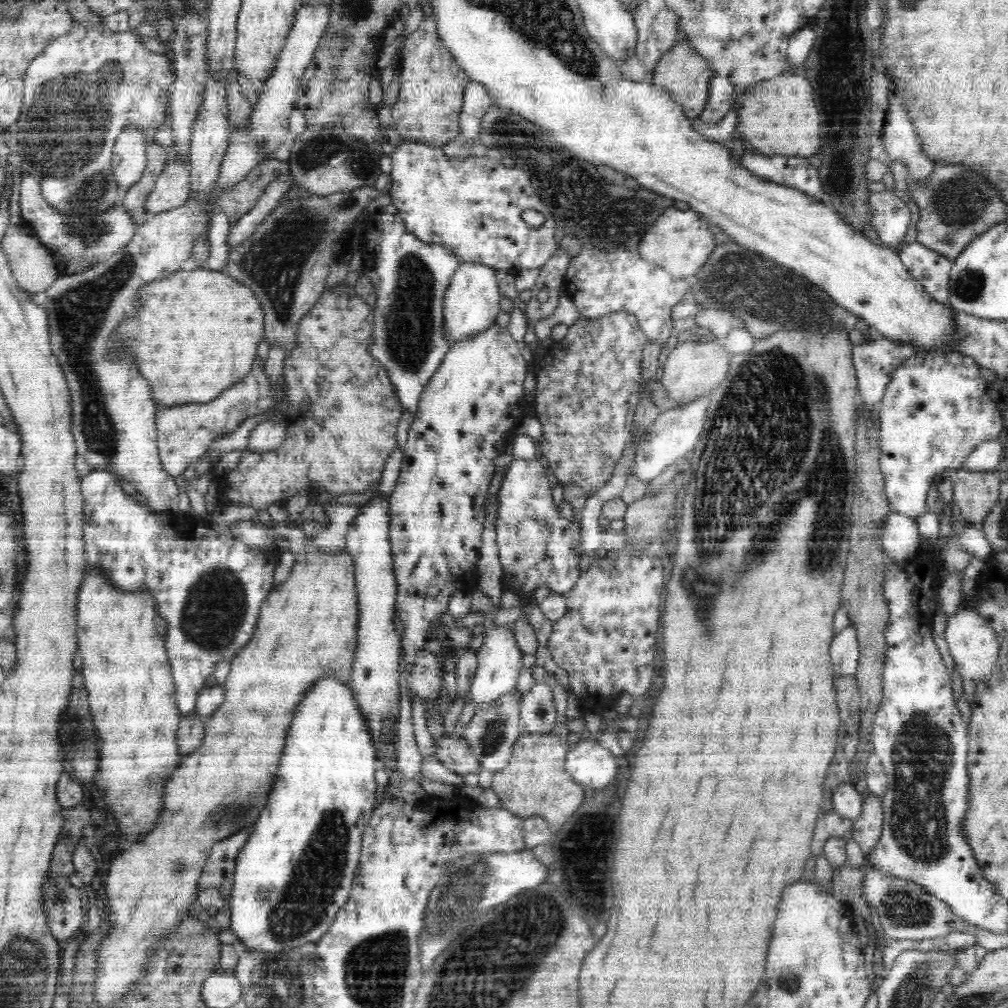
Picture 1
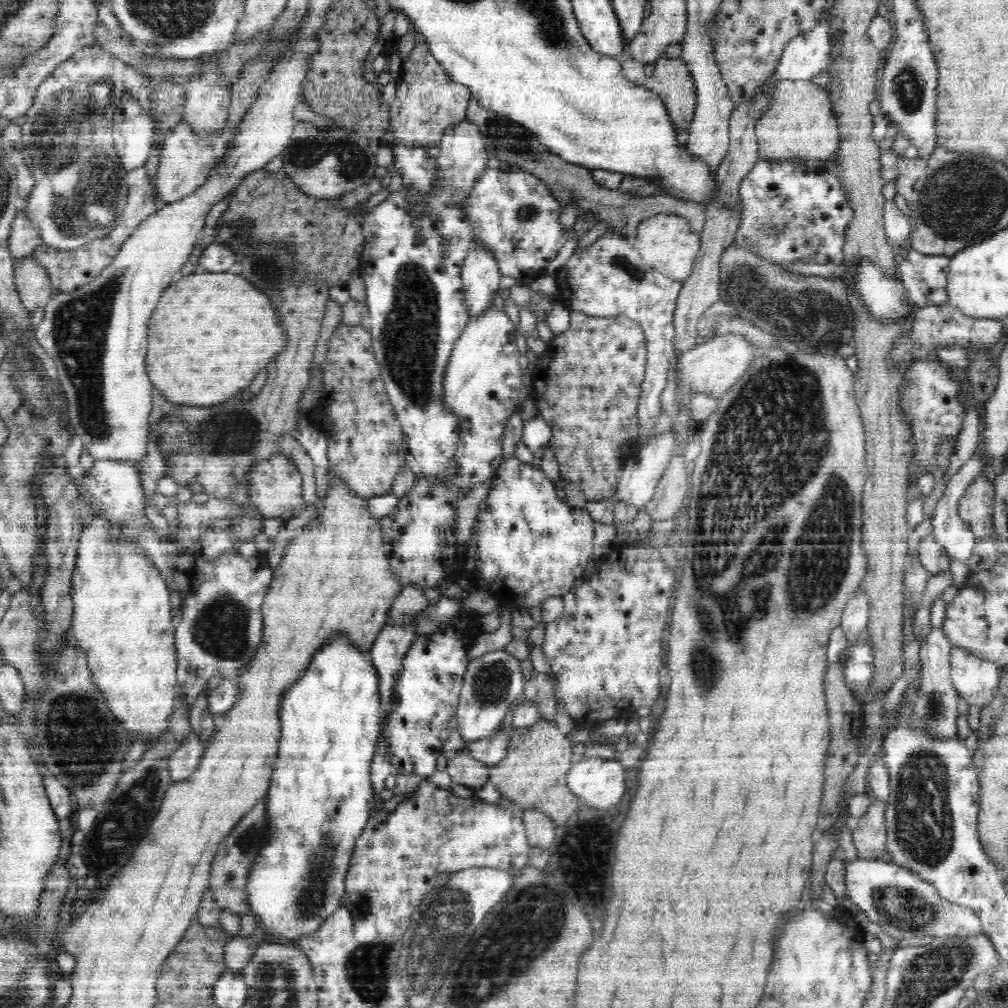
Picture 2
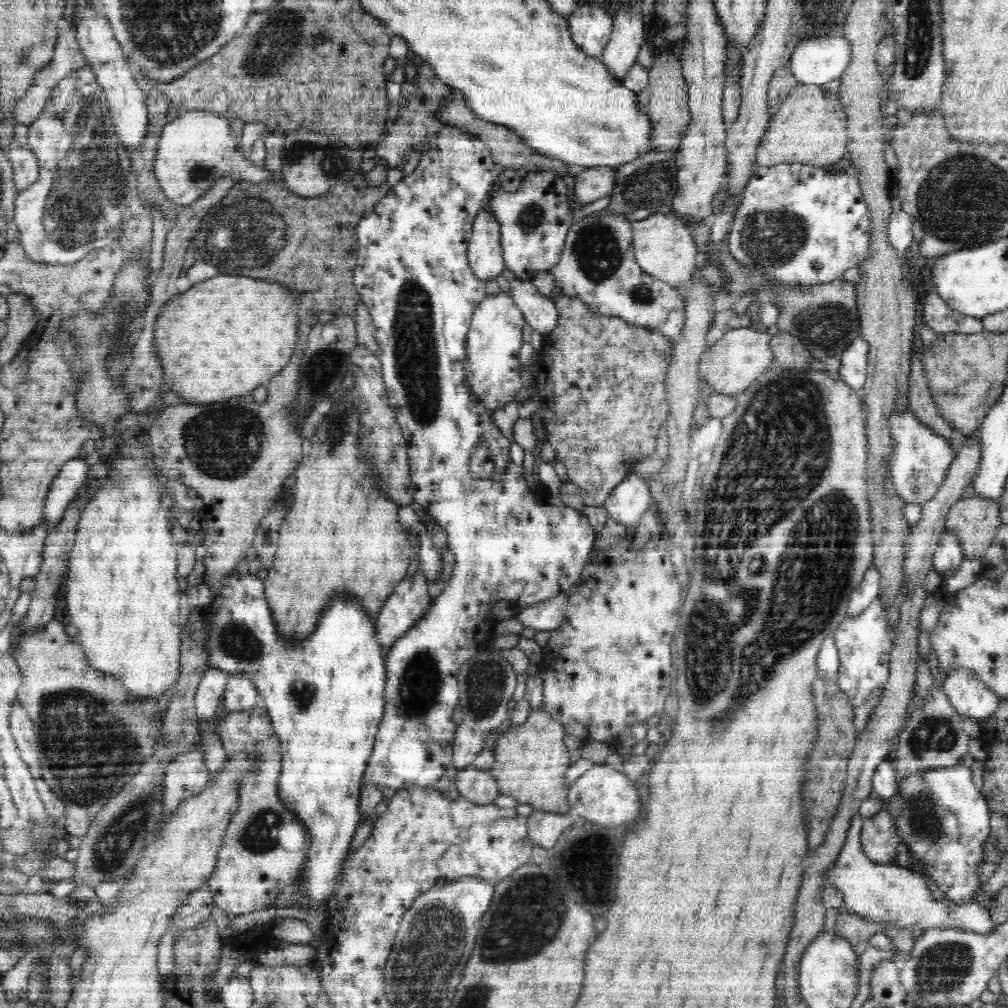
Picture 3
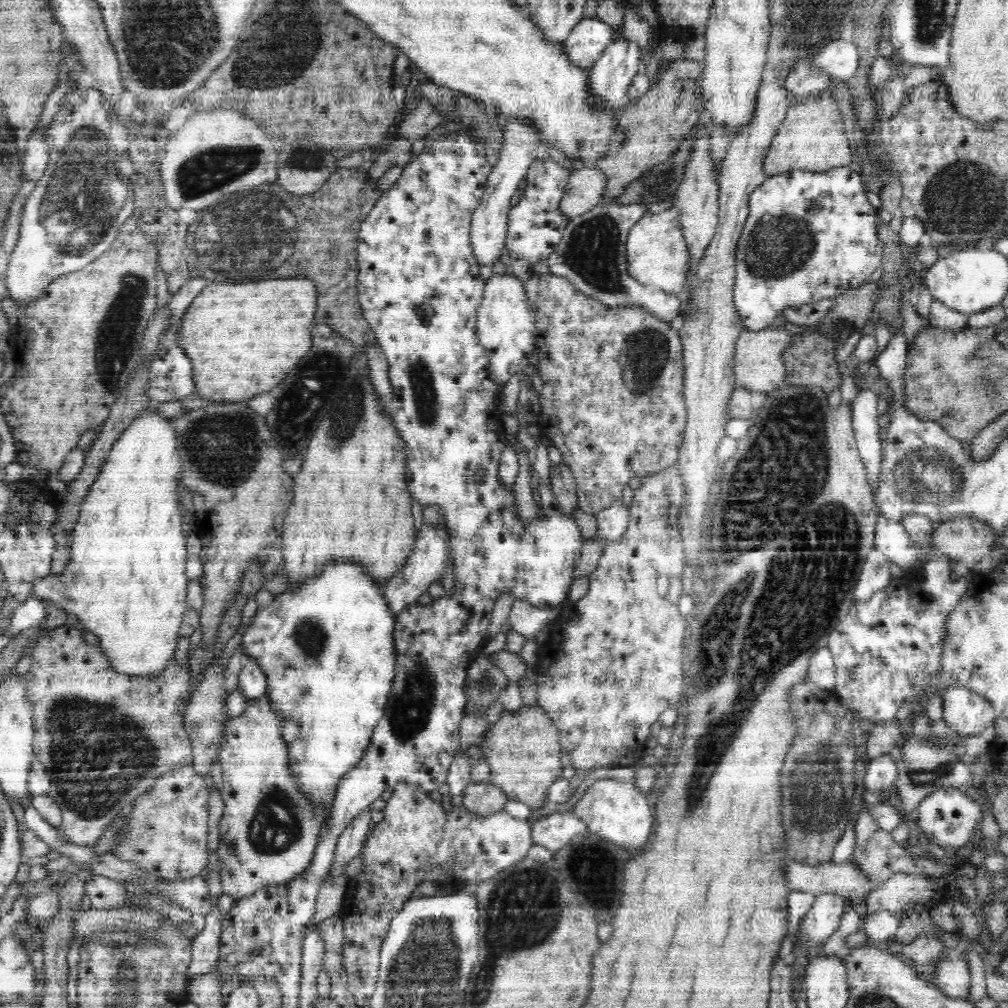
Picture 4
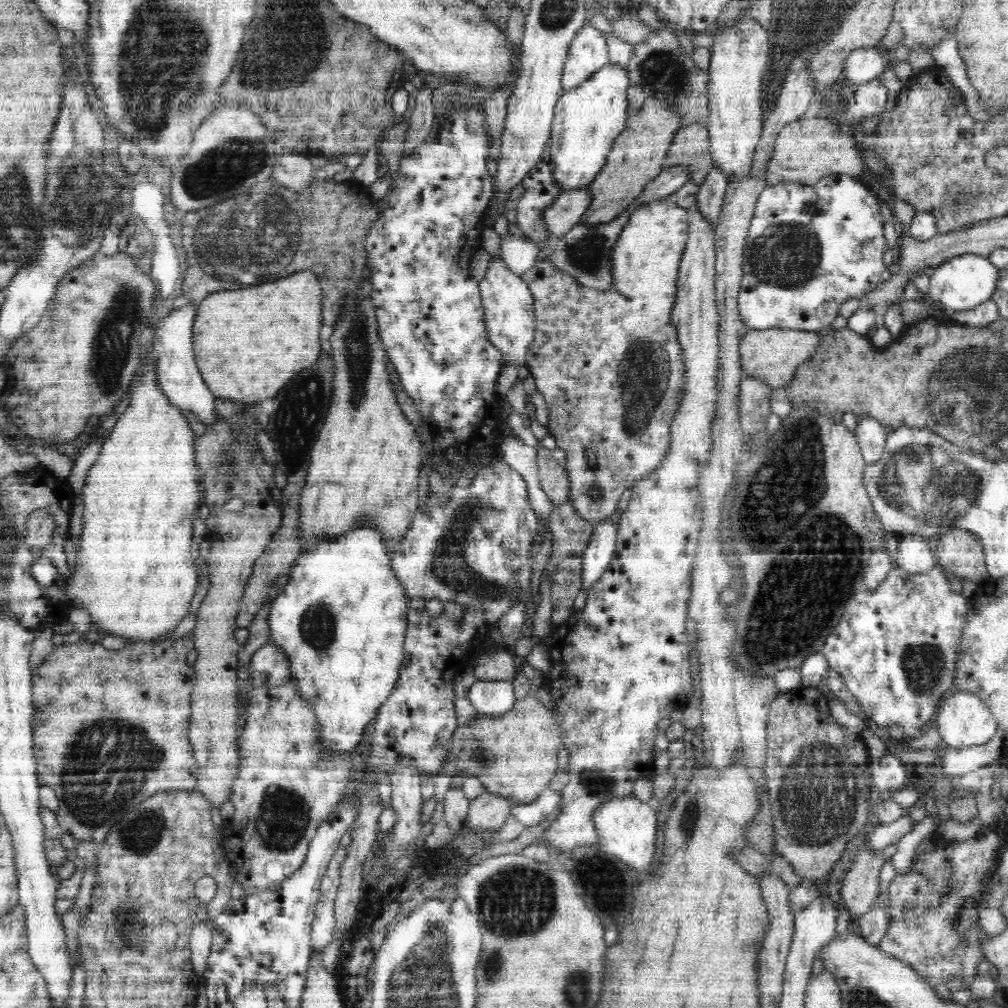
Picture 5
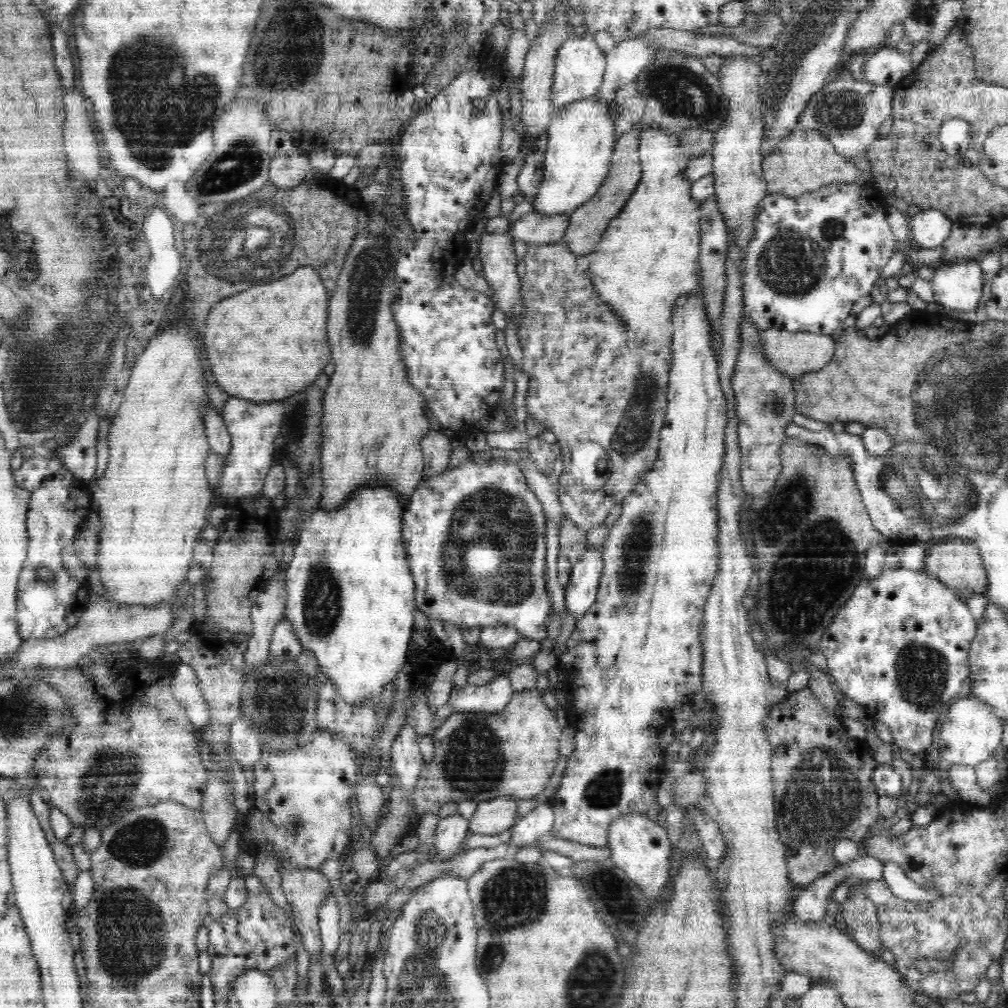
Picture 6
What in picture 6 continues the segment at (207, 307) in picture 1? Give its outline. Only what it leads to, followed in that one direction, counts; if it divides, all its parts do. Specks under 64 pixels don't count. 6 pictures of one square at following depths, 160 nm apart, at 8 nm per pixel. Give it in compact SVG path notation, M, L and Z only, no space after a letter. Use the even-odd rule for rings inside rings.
M301 266L294 274L278 282L252 286L250 290L226 298L212 308L201 338L204 350L208 352L212 374L226 394L254 402L290 398L296 392L306 390L308 384L312 384L330 364L330 346L326 336L328 296L318 276L315 268Z

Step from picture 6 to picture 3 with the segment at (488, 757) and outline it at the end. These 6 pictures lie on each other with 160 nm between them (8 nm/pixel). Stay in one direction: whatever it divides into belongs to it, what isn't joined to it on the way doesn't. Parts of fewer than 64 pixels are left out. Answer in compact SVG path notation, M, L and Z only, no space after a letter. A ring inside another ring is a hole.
M545 710L532 711L523 723L512 724L504 732L499 732L492 745L494 764L489 771L496 780L501 794L512 796L519 804L530 805L535 811L550 812L559 816L571 815L568 800L570 787L566 783L565 774L572 763L571 757L568 755L568 748L564 743L565 735L562 724Z

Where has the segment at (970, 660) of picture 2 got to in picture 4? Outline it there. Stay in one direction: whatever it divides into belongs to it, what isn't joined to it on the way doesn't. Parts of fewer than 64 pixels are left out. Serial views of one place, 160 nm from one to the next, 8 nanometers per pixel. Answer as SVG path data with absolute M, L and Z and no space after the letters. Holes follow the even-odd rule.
M950 686L944 690L942 710L944 722L960 738L982 732L994 723L998 714L987 698L965 686Z

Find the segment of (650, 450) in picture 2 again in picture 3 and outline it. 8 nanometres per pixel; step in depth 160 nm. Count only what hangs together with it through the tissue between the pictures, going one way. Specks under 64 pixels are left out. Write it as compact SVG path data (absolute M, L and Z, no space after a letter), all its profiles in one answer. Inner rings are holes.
M630 472L616 486L603 504L609 518L629 528L640 520L644 512L654 503L654 495L644 483L646 477L645 475L642 479Z

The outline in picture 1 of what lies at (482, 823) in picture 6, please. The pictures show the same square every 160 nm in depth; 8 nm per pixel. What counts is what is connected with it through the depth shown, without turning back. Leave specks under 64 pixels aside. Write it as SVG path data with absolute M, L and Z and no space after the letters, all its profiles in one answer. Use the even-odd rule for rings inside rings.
M445 735L434 740L435 755L446 768L456 774L479 773L481 766L478 758L472 754L470 745L462 736Z

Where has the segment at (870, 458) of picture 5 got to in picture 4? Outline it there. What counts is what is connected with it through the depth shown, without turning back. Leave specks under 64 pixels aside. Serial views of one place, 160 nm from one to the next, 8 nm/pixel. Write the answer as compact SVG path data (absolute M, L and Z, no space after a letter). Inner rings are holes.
M859 390L856 398L851 404L851 409L853 410L851 421L854 428L854 437L859 455L864 461L866 471L868 471L868 483L870 483L870 488L872 488L872 494L878 486L881 460L883 457L883 441L880 440L880 429L877 423L877 418L879 417L878 412L876 411L876 408L878 408L878 397L879 396L871 390Z

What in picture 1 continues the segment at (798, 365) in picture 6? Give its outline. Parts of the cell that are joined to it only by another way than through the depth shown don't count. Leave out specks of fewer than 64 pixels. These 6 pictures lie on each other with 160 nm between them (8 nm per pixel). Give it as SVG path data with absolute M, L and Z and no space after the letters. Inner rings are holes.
M689 340L683 344L677 344L668 355L664 376L660 383L666 389L670 400L676 402L676 406L690 403L701 395L711 394L726 378L726 374L730 371L731 356L732 354L726 351L722 343L717 340L704 342L704 344Z

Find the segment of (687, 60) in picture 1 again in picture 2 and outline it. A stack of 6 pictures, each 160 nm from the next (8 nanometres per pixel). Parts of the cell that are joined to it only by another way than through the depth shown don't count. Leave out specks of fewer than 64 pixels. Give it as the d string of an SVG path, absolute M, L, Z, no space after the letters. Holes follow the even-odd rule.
M666 57L655 61L652 75L646 79L644 87L657 92L673 125L684 131L693 121L696 103L696 91L689 65L682 58Z

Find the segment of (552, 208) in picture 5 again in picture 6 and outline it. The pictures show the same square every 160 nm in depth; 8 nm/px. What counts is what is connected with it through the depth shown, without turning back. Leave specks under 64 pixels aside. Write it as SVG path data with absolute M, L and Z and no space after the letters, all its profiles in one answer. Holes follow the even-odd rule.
M530 211L509 226L506 234L527 245L559 243L569 223L570 214L542 216Z

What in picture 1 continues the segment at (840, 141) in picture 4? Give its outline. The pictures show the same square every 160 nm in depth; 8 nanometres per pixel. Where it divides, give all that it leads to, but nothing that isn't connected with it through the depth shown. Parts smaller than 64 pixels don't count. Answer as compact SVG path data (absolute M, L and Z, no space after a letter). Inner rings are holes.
M788 70L748 88L734 89L737 132L747 146L766 155L807 158L820 150L821 115L814 103L810 82Z

